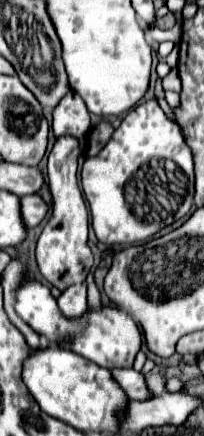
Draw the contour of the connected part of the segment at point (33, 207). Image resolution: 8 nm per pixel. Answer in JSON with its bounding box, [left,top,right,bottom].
[22,194,48,228]

